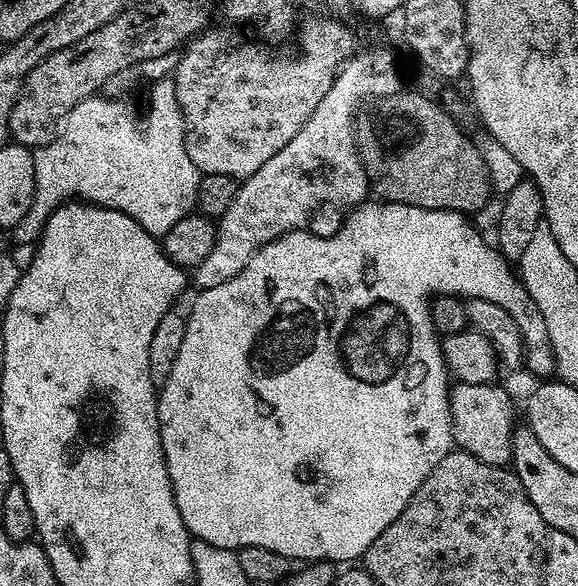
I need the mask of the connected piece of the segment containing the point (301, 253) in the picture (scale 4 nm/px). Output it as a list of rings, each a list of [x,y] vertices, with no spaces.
[[[368,199],[362,205],[354,206],[348,213],[351,214],[348,215],[347,222],[332,237],[318,237],[315,233],[307,233],[306,228],[301,228],[293,229],[290,233],[278,237],[276,241],[269,242],[265,247],[261,247],[255,252],[253,259],[249,259],[249,263],[245,263],[245,267],[240,273],[233,275],[233,279],[229,279],[225,283],[217,283],[217,287],[212,289],[202,290],[198,294],[199,298],[191,305],[191,313],[186,314],[185,340],[181,342],[181,351],[177,354],[177,359],[173,363],[173,371],[169,371],[169,379],[165,379],[165,383],[158,390],[159,406],[157,407],[157,415],[159,416],[159,430],[161,431],[161,447],[165,451],[165,467],[169,467],[169,479],[173,487],[173,499],[177,499],[177,509],[181,511],[181,519],[191,533],[192,538],[196,541],[204,541],[213,547],[221,547],[232,551],[238,551],[245,547],[265,547],[265,551],[277,551],[277,555],[285,555],[292,563],[310,563],[312,561],[330,561],[332,563],[347,561],[343,563],[355,563],[362,558],[363,552],[369,547],[369,543],[373,543],[373,539],[377,539],[377,535],[381,535],[381,531],[385,531],[385,527],[389,527],[389,523],[393,523],[393,519],[397,519],[401,515],[401,511],[405,511],[409,499],[413,499],[417,487],[421,487],[421,483],[425,483],[425,479],[429,479],[433,467],[437,467],[437,463],[441,463],[441,459],[445,459],[445,455],[452,452],[453,449],[451,402],[449,400],[449,384],[447,385],[449,374],[447,364],[443,361],[441,337],[431,318],[430,304],[436,295],[454,295],[460,299],[473,297],[489,299],[489,303],[497,303],[501,307],[505,307],[505,311],[510,313],[534,315],[533,323],[535,326],[531,329],[532,337],[531,333],[529,337],[529,353],[530,356],[531,353],[535,356],[535,373],[539,376],[539,379],[543,379],[555,368],[555,356],[553,355],[553,347],[549,343],[549,331],[545,327],[545,318],[537,313],[537,303],[533,303],[529,291],[517,276],[512,262],[504,258],[490,240],[489,242],[483,241],[485,239],[484,234],[476,229],[464,214],[454,213],[448,209],[413,207],[405,203],[382,199]]]

